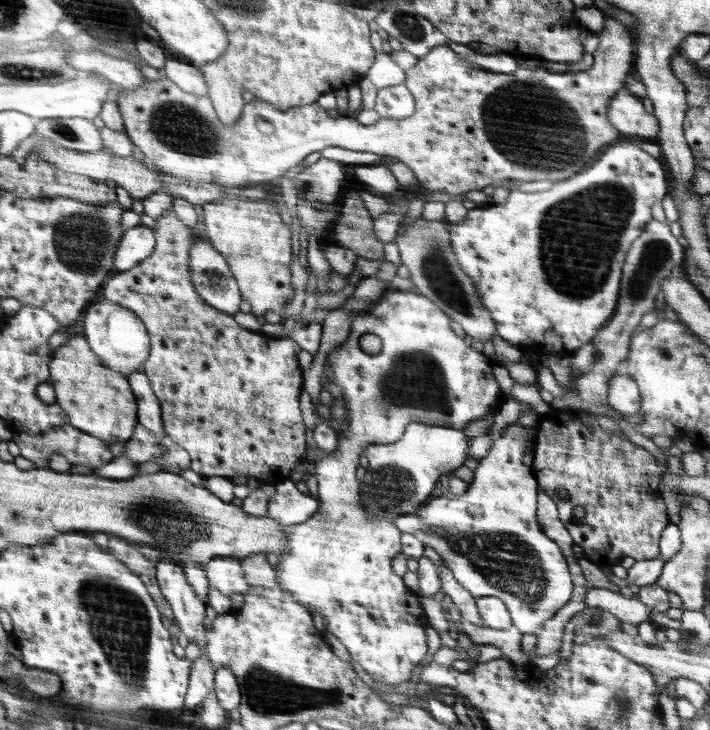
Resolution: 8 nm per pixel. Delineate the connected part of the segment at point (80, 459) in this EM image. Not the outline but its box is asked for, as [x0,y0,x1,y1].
[14,424,112,469]

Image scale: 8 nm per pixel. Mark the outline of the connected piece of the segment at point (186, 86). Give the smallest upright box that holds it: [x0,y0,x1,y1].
[164,58,209,97]

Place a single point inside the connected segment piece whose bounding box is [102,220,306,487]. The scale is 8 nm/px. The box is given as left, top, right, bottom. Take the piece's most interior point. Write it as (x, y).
(231, 397)

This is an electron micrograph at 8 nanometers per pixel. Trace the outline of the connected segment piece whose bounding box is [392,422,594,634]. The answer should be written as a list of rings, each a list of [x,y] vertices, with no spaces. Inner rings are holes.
[[[510,423],[502,428],[502,435],[493,442],[488,455],[480,459],[473,470],[474,479],[468,483],[464,494],[454,495],[451,491],[434,496],[425,508],[414,515],[394,520],[394,526],[404,534],[410,534],[420,540],[424,546],[434,549],[441,556],[445,566],[453,573],[454,579],[475,599],[496,597],[509,609],[513,625],[522,634],[536,634],[538,629],[550,620],[562,606],[578,593],[594,588],[588,583],[581,584],[568,572],[565,554],[537,520],[537,494],[540,490],[533,469],[522,463],[527,451],[526,444],[531,443],[537,434],[536,427],[526,428],[520,423]]]

